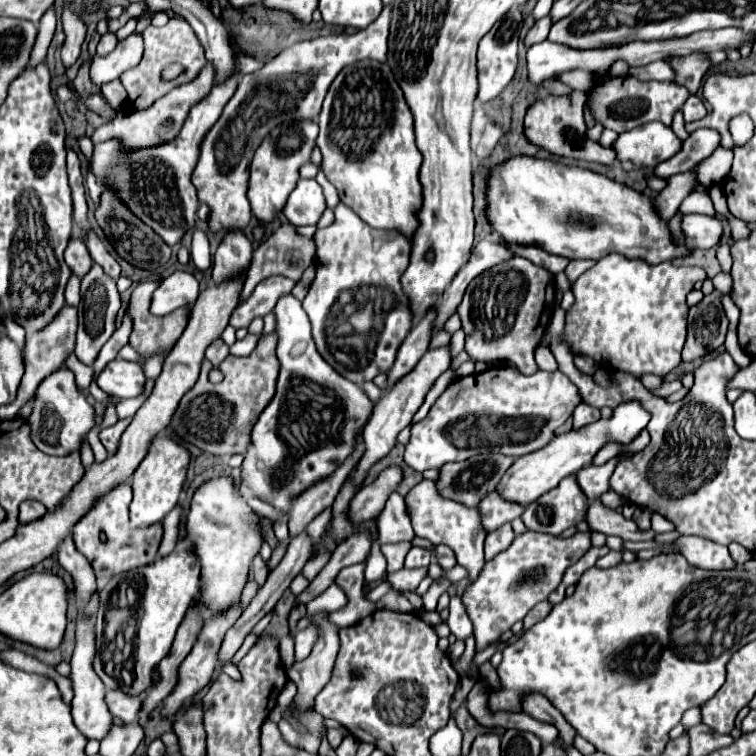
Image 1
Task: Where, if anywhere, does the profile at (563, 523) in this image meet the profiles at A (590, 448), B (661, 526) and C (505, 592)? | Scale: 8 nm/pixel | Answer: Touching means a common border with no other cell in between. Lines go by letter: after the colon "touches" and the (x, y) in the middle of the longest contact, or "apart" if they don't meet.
A: touches (549, 490)
B: apart
C: touches (543, 532)

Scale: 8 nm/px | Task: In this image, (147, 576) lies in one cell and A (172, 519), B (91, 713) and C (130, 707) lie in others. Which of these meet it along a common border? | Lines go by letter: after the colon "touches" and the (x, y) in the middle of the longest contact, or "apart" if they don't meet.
A: touches (165, 556)
B: touches (93, 657)
C: touches (124, 692)

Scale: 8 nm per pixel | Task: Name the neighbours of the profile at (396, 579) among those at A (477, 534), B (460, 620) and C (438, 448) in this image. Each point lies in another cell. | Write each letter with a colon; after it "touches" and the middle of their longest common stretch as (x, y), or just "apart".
A: apart
B: apart
C: apart

